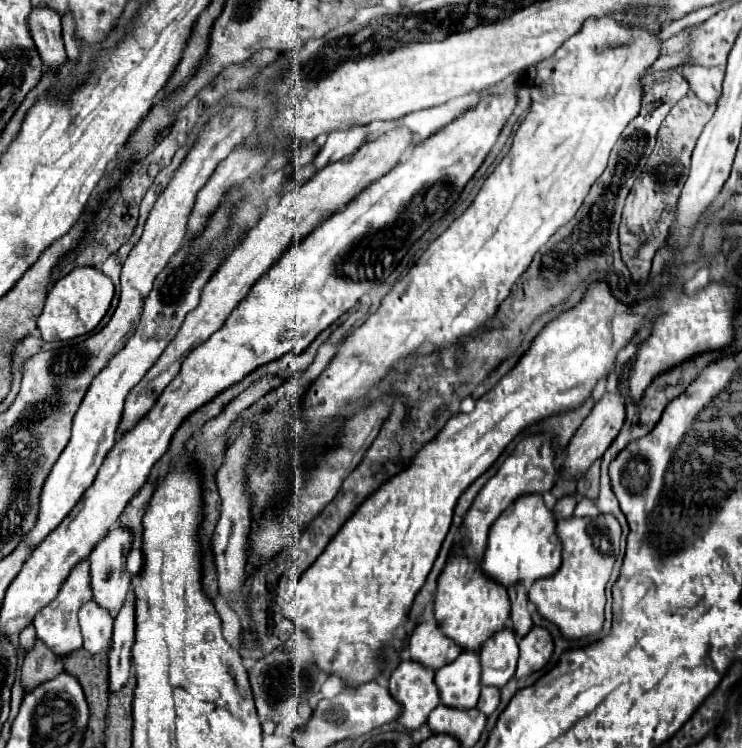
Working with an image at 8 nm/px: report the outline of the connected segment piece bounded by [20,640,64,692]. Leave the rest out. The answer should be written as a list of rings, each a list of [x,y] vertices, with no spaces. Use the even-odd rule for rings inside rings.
[[[36,640],[34,650],[30,650],[24,658],[20,686],[24,692],[30,692],[30,690],[38,688],[38,684],[58,676],[62,670],[64,670],[62,660],[58,656],[54,656],[40,640]]]

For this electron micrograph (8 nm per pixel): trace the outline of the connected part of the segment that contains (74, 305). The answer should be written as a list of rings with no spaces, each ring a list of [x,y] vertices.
[[[88,266],[74,268],[70,274],[60,278],[46,296],[44,310],[38,318],[38,330],[42,340],[44,342],[70,340],[92,332],[108,312],[112,296],[114,296],[114,284],[106,274]]]

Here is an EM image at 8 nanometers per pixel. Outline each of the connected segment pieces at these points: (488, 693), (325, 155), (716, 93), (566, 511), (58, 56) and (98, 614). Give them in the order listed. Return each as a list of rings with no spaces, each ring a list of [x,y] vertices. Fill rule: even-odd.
[[[484,686],[476,708],[478,708],[482,714],[490,716],[490,714],[498,708],[498,702],[500,702],[500,690],[496,690],[496,688],[492,688],[492,686]]]
[[[356,126],[350,130],[336,130],[328,134],[328,140],[320,150],[320,170],[348,154],[354,154],[366,142],[368,132],[370,132],[368,126]]]
[[[682,66],[682,76],[684,80],[690,84],[692,92],[708,102],[714,104],[720,98],[720,90],[722,90],[722,78],[724,78],[724,70],[720,68],[704,68],[704,66]]]
[[[564,496],[556,502],[556,506],[552,508],[554,512],[554,518],[560,520],[560,518],[570,518],[572,512],[574,512],[574,506],[576,506],[576,496]]]
[[[32,6],[28,28],[38,54],[44,60],[44,66],[58,68],[60,64],[64,64],[66,52],[62,42],[60,14],[56,14],[56,10],[52,10],[50,6]]]
[[[90,600],[80,608],[78,618],[84,636],[84,648],[92,656],[108,652],[112,644],[112,622],[114,622],[110,612],[96,606],[96,602]]]

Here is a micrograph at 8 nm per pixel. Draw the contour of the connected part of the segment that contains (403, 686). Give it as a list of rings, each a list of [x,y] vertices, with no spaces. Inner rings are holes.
[[[404,658],[390,674],[388,690],[390,696],[402,706],[396,722],[404,730],[418,730],[426,724],[428,714],[440,704],[434,670],[428,670],[408,658]]]

